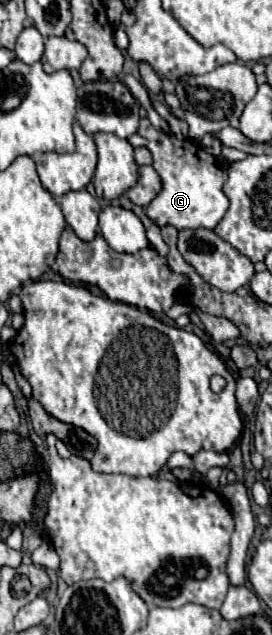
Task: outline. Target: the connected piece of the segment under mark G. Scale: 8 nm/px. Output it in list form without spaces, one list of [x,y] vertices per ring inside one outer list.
[[[148,118],[140,120],[138,134],[148,140],[146,148],[152,152],[152,168],[158,172],[162,180],[162,188],[156,194],[156,198],[146,206],[146,216],[156,222],[160,228],[174,226],[176,230],[196,230],[196,228],[208,228],[212,230],[226,214],[228,210],[228,198],[222,192],[222,184],[226,182],[228,174],[218,166],[218,160],[212,156],[198,156],[198,150],[184,152],[176,150],[172,144],[172,138],[166,132],[156,130]]]

